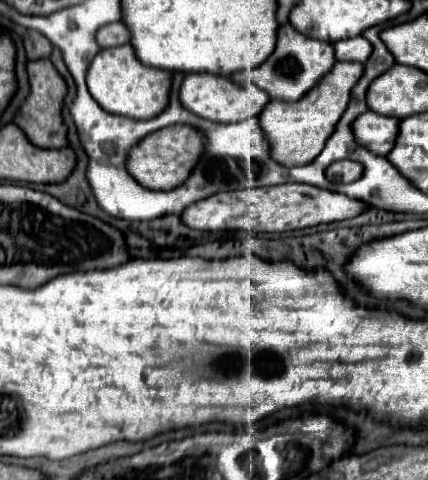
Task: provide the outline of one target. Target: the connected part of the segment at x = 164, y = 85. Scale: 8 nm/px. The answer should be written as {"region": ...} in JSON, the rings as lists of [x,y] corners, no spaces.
{"region":[[[132,44],[104,48],[98,52],[94,62],[88,68],[88,88],[94,100],[112,114],[122,114],[130,118],[154,118],[168,106],[170,88],[172,88],[172,72],[150,68],[138,62]]]}

